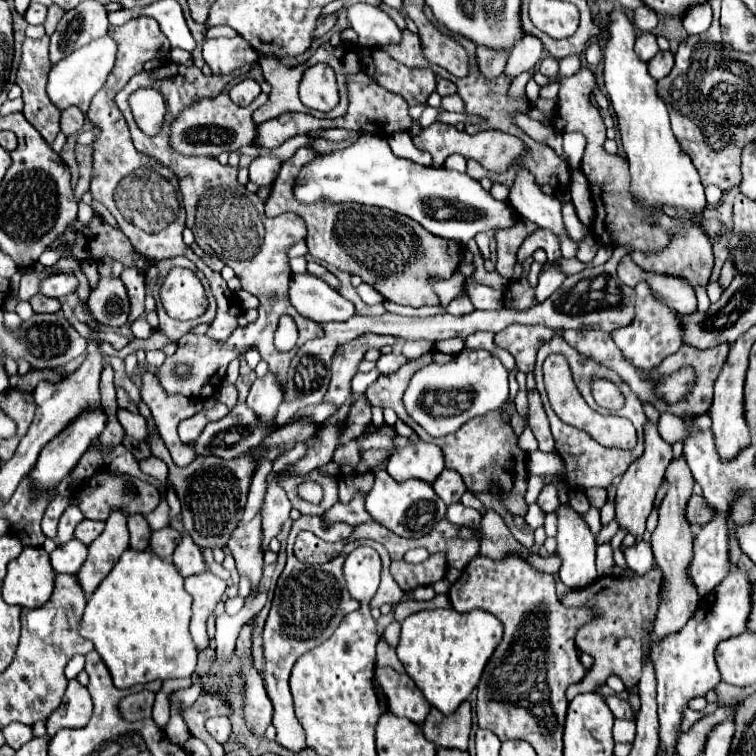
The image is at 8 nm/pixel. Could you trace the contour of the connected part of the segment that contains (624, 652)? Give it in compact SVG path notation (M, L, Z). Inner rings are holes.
M651 569L647 575L629 573L625 577L599 577L585 589L569 591L563 597L565 607L591 607L595 611L595 619L579 627L575 643L577 649L589 653L595 659L595 665L589 669L585 679L567 689L567 699L571 701L579 693L593 693L599 685L605 683L609 675L621 677L625 689L633 689L639 683L641 665L649 651L649 631L655 619L657 609L657 593L659 593L661 573L659 569Z

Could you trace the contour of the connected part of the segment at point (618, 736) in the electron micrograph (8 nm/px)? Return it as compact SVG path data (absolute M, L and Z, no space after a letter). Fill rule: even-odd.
M617 719L615 725L613 725L613 739L617 743L633 743L633 739L635 739L635 723Z

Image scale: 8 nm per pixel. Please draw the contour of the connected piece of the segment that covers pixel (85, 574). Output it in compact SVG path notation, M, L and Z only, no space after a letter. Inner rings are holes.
M113 511L105 523L103 533L89 545L89 555L79 569L77 583L83 587L85 595L89 597L99 583L109 575L111 567L115 567L121 553L129 547L127 535L127 517L119 511Z

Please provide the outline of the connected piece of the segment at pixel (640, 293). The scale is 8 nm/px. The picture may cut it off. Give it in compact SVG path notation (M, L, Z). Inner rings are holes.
M639 283L635 291L637 291L637 315L635 315L633 325L625 329L617 329L611 335L629 363L643 372L649 372L651 361L661 362L667 355L675 353L681 347L681 327L679 327L677 313L669 309L667 305L663 305L661 301L657 301L647 283Z

